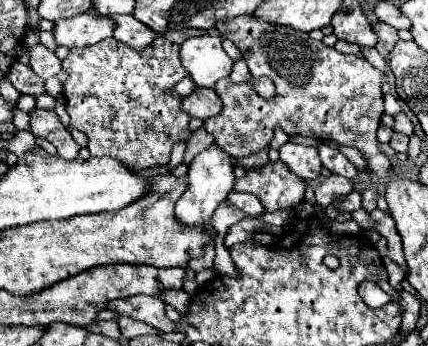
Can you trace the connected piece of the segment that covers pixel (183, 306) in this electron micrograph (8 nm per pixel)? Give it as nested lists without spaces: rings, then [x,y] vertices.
[[[165,291],[163,295],[161,295],[161,301],[163,303],[169,303],[171,307],[175,307],[177,311],[179,311],[179,315],[181,317],[185,317],[187,315],[187,311],[189,311],[189,295],[185,293],[185,291]]]

